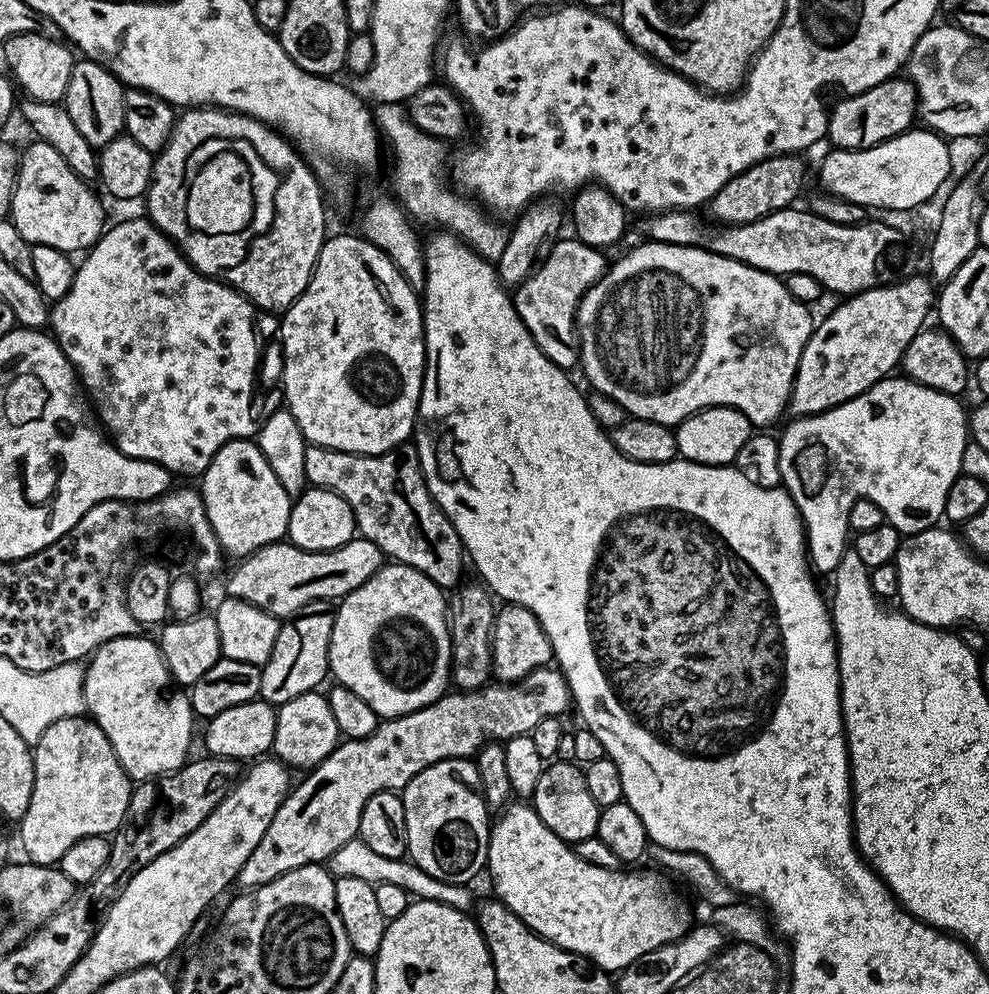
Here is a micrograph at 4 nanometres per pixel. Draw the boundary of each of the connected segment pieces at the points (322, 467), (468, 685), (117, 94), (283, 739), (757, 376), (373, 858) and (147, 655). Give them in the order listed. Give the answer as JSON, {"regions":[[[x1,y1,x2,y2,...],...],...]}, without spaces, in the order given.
{"regions":[[[314,444,305,450,305,478,311,487,325,488,346,498,356,519,357,533,363,539,374,542,374,546,381,548,389,561,405,564,426,574,426,578,433,580,442,590,455,589,465,579,464,543,460,541,454,526,430,494,415,447,393,448,390,452,383,452,381,456,357,456,355,452,343,452]],[[461,583,447,601,448,629,452,635,451,683,460,690,479,690,492,676,492,624,497,609,492,608,493,597,483,583,468,583]],[[80,58,73,63,62,103,74,121,74,126,82,133,82,138,86,138,92,148,105,148,111,140,124,132,125,91,125,85,121,84,120,78,105,68,99,60]],[[323,691,298,694,298,698,290,698,290,702,276,708,276,729,272,752,275,759,289,769,315,768,333,752,341,739,338,722,334,722,334,713,330,711,330,702]],[[643,242,636,248,629,248,616,261,609,263,604,276,580,300,576,311,576,332,580,336,579,367,584,368,584,376,595,391,614,398,624,407,629,417,650,422,662,422,669,426,681,424,685,418,701,412,703,408,737,408,753,426,772,424,780,415,785,415,788,398,792,394,792,381,796,379,796,367,802,350,812,336,814,319,809,305,798,302,790,294,787,283,781,277,761,268,752,268,728,256,719,256,703,246,691,244,658,244]],[[358,838,346,842,346,846,342,846,332,855,330,871,333,877,362,878,362,882,370,882,374,885,394,882,394,886,402,886,402,890,409,892,416,900,433,900,463,913,467,913,468,907,472,904,471,887,442,882,438,878,426,874,426,870,422,870,408,858,403,860,382,858,382,854,374,854,374,850,370,850,370,846,366,846,366,842,362,842]],[[144,634,138,636,122,636,105,642,101,648,97,648,92,653,84,669,84,707,87,715,96,721,96,725,102,730,102,734,106,734,106,738,110,738,110,746,114,746,114,754,118,758,118,762,124,767,124,773,128,775,129,780,133,782,154,780,157,776,167,776,170,772,180,771,189,759,190,753,188,753,188,747,192,744,192,720,194,721,194,713,192,711,191,699,185,693,183,696,182,693,175,692,175,690,180,690,177,690,170,683,168,667,164,661,164,655,160,652,159,643,155,639,147,640,146,636]]]}

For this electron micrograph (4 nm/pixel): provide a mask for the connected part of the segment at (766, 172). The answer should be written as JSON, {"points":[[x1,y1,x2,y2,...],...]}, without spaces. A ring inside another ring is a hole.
{"points":[[799,155,771,156,769,160,750,166,745,172,739,172,710,201,712,216,720,226,729,224,749,224,761,220,783,208,791,208,797,203,796,195,804,184,804,164]]}

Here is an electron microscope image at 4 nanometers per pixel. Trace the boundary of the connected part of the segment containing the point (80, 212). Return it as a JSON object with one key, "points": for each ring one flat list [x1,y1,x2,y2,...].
{"points":[[45,140,32,142,20,156,16,188,12,192,10,219,30,245,52,246,67,254,83,253,106,231,104,208,92,193,93,185,74,174,70,166]]}

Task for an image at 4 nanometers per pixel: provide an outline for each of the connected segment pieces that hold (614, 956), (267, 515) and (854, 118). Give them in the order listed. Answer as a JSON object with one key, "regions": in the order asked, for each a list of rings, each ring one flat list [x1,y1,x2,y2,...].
{"regions":[[[528,802,509,803,508,807,495,817,488,834,486,876,492,879,492,888,496,891,493,892,495,899,501,900,511,912,518,914,518,918,522,918,522,922,526,922,526,926,530,926,530,930,534,930,542,938,546,938,550,943,558,945,559,948,564,948,567,952,585,956,587,960,592,961,595,967,603,968,609,974,619,973,621,968,629,968,636,961,643,960,646,954,650,954,650,950,658,950,658,946,671,944,679,936,684,935,693,923,691,910,682,906,674,897,670,896,667,886,654,873,624,871,603,868,602,866,590,866,590,862,582,862,582,858,578,858,575,847,569,844,568,841,558,838,558,834,554,834,554,830,550,830,550,826,546,826,542,822,542,818,538,818,535,808]],[[255,439,231,440,214,454,198,484,206,516,225,557,243,558,287,537,293,497,282,488]],[[907,78,884,80,865,92,845,95,828,117,829,141,838,148,869,148,909,131,918,116,916,88]]]}

